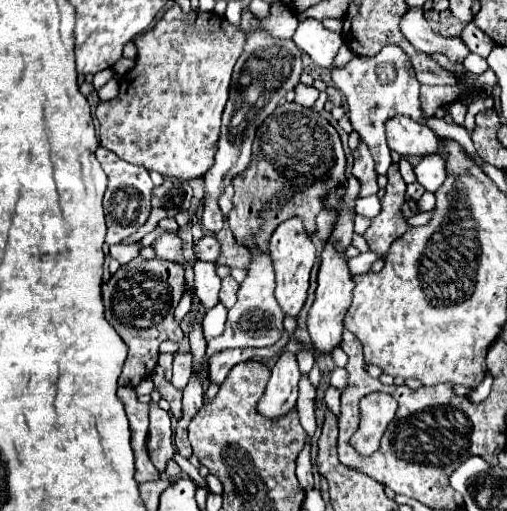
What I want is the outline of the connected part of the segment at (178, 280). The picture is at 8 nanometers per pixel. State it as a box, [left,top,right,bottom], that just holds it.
[103,259,183,387]

